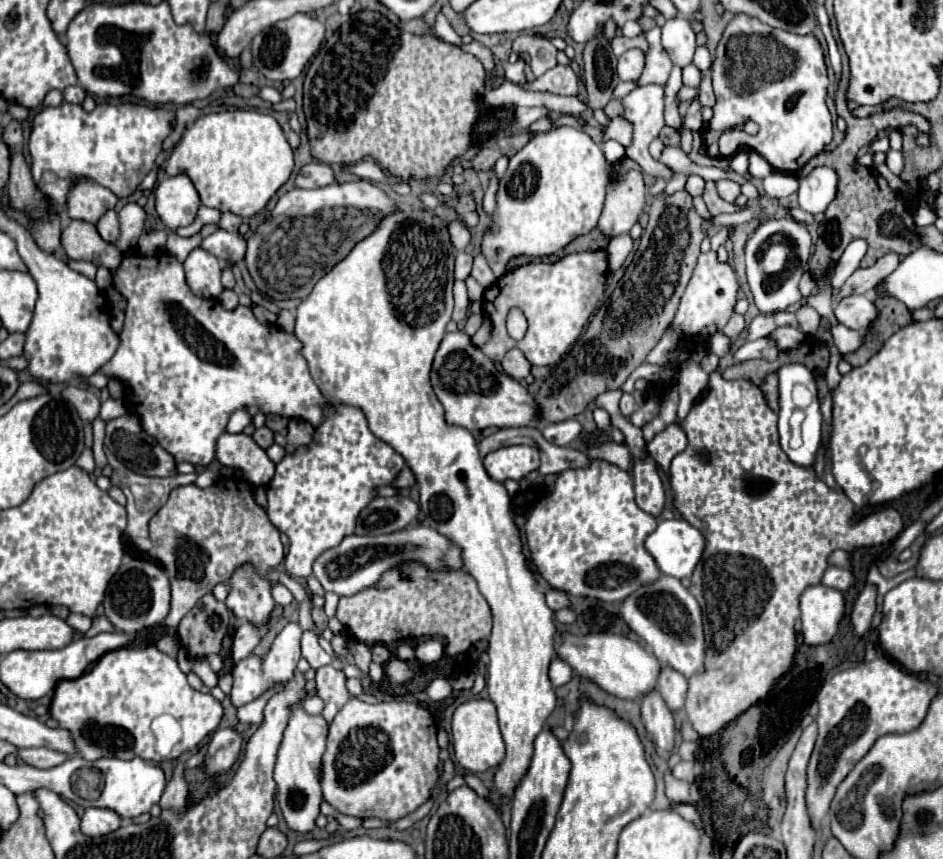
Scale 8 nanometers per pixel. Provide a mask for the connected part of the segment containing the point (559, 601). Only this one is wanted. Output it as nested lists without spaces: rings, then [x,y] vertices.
[[[547,591],[545,597],[547,597],[549,609],[553,609],[553,611],[559,611],[559,609],[563,609],[563,607],[569,607],[569,599],[567,599],[567,595],[561,593],[561,591]]]

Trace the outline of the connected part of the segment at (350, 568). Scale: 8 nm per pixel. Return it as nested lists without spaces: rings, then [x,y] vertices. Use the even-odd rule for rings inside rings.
[[[423,523],[417,527],[409,525],[407,529],[379,537],[347,535],[337,547],[331,547],[317,559],[317,563],[313,565],[313,575],[319,579],[325,591],[333,591],[343,597],[343,595],[355,595],[357,591],[371,587],[373,583],[377,583],[383,571],[409,559],[425,563],[431,571],[439,571],[441,567],[449,567],[449,569],[463,567],[461,549],[449,543],[449,539],[445,539],[443,535],[437,535],[437,531],[433,531]]]

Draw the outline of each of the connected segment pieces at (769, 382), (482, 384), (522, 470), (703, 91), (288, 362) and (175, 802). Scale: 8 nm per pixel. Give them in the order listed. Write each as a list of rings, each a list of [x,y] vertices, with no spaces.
[[[777,373],[767,375],[765,383],[761,383],[761,385],[759,385],[759,389],[763,391],[767,405],[769,405],[771,409],[775,409],[775,411],[777,411]]]
[[[463,331],[447,333],[435,353],[431,369],[431,385],[437,399],[445,407],[445,421],[449,425],[465,427],[473,433],[487,427],[541,427],[539,405],[535,397],[513,377],[499,373],[493,361],[471,343]]]
[[[529,445],[501,447],[489,453],[483,461],[489,477],[495,481],[507,481],[507,479],[519,481],[541,465],[539,451]]]
[[[703,71],[703,81],[701,81],[701,87],[699,87],[699,103],[703,107],[713,107],[715,105],[715,95],[713,95],[713,89],[711,89],[711,71]]]
[[[127,253],[125,259],[123,259],[123,263],[121,263],[121,267],[117,271],[113,271],[113,285],[127,299],[125,333],[121,333],[121,345],[115,351],[115,355],[111,357],[111,361],[105,367],[101,367],[101,373],[109,375],[109,377],[115,377],[115,379],[121,379],[125,385],[129,385],[129,389],[131,389],[131,403],[137,405],[137,407],[129,407],[129,411],[135,413],[135,415],[139,415],[145,431],[149,431],[149,435],[153,435],[165,447],[165,451],[169,451],[177,459],[177,463],[179,461],[187,461],[187,463],[193,463],[193,465],[209,465],[215,459],[215,455],[213,455],[213,443],[217,443],[217,435],[225,433],[225,425],[227,425],[231,413],[237,411],[237,409],[245,409],[249,415],[255,415],[255,413],[261,411],[265,415],[273,413],[273,415],[281,415],[281,417],[287,417],[287,419],[291,419],[291,417],[293,419],[303,419],[303,421],[309,421],[315,429],[325,421],[323,407],[327,405],[327,399],[323,397],[323,393],[319,391],[319,387],[315,385],[315,381],[311,379],[307,363],[299,355],[301,343],[297,343],[295,335],[293,333],[285,333],[285,331],[281,331],[275,325],[263,325],[263,323],[259,323],[253,317],[251,307],[239,305],[237,309],[227,311],[221,303],[203,301],[203,299],[195,297],[189,291],[189,285],[185,283],[183,265],[175,257],[163,253],[157,259],[157,257],[143,257],[139,253]]]
[[[177,761],[175,767],[173,767],[173,773],[171,773],[171,779],[167,781],[167,787],[161,795],[161,809],[175,809],[175,811],[185,811],[185,805],[187,805],[187,795],[189,795],[189,789],[187,789],[187,781],[185,781],[185,775],[183,775],[183,761]]]

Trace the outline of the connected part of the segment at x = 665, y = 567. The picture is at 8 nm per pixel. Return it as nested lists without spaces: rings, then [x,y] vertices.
[[[671,519],[659,521],[657,529],[647,537],[645,547],[657,561],[661,573],[683,579],[691,577],[699,563],[705,549],[705,537],[685,519]]]

